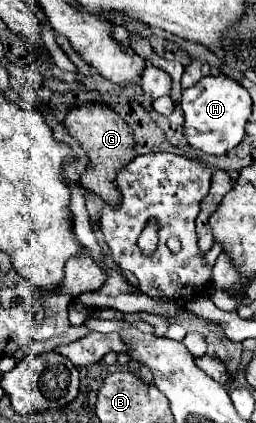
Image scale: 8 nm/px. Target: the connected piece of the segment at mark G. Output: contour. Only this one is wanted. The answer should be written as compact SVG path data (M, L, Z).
M82 104L70 108L64 126L70 132L70 136L74 136L80 142L80 146L86 150L90 158L88 170L80 176L80 184L86 190L98 194L108 206L118 206L120 190L116 188L114 178L128 162L132 162L132 158L136 158L136 142L132 136L132 128L110 106L104 104Z

